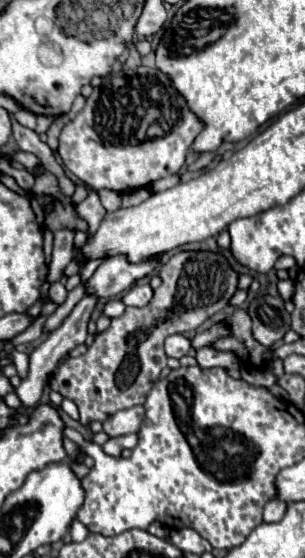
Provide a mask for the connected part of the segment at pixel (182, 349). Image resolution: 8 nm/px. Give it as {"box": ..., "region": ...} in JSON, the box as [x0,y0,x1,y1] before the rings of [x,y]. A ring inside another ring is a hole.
{"box":[166,334,190,360],"region":[[[174,334],[166,338],[166,356],[180,360],[190,352],[190,340],[184,338],[182,334]]]}

